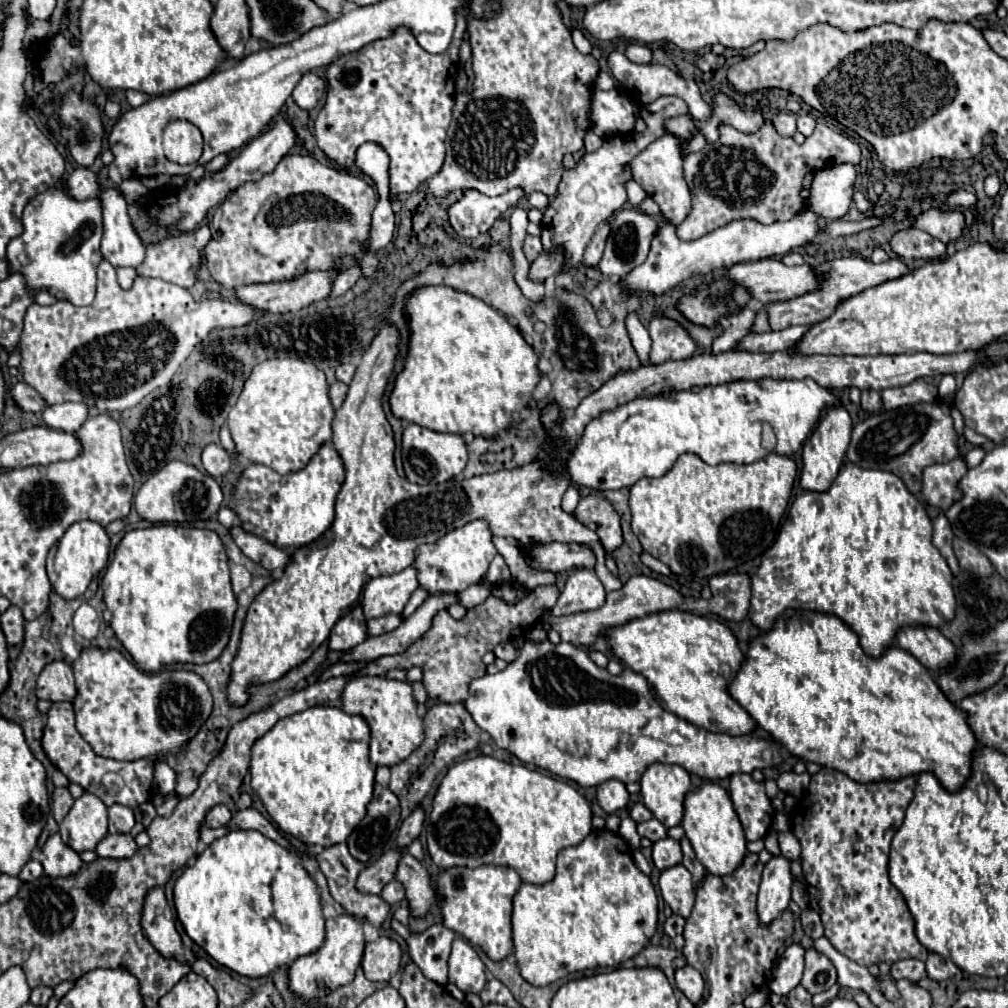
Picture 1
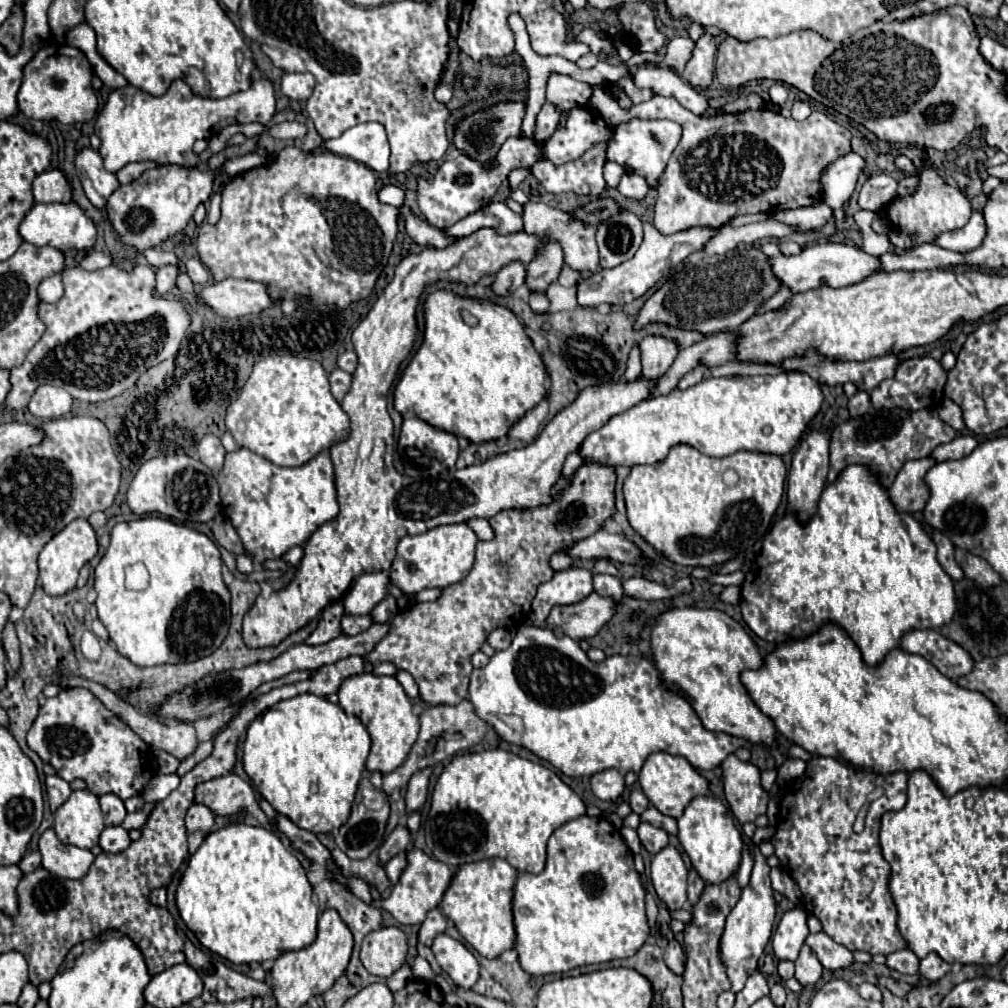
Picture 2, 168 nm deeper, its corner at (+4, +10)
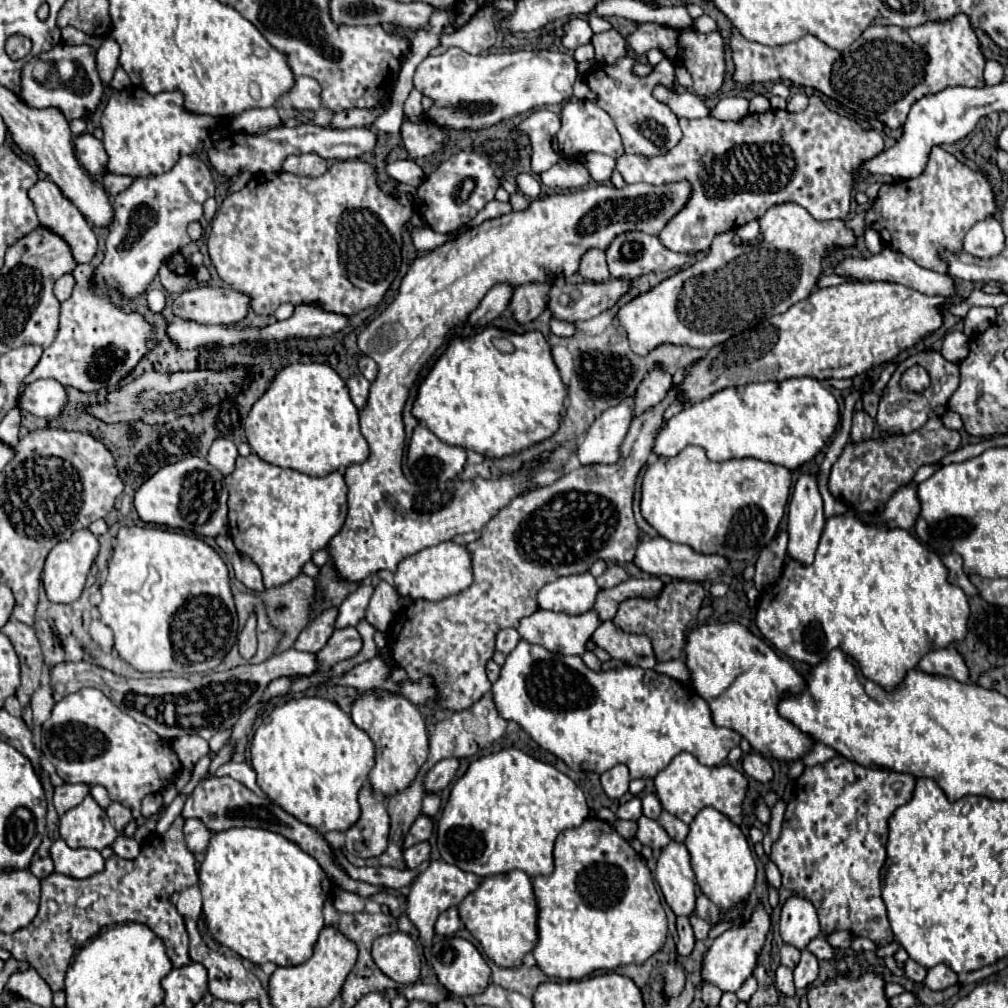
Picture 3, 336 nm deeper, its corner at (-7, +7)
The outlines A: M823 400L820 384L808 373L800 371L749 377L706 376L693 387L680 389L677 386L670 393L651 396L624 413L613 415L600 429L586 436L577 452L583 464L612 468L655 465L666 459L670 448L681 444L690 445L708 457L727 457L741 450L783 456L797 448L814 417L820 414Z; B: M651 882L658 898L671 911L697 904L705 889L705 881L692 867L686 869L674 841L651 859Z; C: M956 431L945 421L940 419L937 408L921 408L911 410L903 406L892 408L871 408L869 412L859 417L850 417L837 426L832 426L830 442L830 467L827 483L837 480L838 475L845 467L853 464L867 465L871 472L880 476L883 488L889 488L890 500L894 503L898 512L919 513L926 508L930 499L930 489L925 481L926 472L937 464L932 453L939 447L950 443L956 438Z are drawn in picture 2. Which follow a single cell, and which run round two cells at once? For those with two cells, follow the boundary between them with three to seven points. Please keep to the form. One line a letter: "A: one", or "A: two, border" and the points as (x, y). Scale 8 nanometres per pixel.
A: one
B: two, border (689, 871), (686, 877), (688, 904)
C: two, border (930, 456), (908, 460), (899, 469), (891, 485), (888, 487)

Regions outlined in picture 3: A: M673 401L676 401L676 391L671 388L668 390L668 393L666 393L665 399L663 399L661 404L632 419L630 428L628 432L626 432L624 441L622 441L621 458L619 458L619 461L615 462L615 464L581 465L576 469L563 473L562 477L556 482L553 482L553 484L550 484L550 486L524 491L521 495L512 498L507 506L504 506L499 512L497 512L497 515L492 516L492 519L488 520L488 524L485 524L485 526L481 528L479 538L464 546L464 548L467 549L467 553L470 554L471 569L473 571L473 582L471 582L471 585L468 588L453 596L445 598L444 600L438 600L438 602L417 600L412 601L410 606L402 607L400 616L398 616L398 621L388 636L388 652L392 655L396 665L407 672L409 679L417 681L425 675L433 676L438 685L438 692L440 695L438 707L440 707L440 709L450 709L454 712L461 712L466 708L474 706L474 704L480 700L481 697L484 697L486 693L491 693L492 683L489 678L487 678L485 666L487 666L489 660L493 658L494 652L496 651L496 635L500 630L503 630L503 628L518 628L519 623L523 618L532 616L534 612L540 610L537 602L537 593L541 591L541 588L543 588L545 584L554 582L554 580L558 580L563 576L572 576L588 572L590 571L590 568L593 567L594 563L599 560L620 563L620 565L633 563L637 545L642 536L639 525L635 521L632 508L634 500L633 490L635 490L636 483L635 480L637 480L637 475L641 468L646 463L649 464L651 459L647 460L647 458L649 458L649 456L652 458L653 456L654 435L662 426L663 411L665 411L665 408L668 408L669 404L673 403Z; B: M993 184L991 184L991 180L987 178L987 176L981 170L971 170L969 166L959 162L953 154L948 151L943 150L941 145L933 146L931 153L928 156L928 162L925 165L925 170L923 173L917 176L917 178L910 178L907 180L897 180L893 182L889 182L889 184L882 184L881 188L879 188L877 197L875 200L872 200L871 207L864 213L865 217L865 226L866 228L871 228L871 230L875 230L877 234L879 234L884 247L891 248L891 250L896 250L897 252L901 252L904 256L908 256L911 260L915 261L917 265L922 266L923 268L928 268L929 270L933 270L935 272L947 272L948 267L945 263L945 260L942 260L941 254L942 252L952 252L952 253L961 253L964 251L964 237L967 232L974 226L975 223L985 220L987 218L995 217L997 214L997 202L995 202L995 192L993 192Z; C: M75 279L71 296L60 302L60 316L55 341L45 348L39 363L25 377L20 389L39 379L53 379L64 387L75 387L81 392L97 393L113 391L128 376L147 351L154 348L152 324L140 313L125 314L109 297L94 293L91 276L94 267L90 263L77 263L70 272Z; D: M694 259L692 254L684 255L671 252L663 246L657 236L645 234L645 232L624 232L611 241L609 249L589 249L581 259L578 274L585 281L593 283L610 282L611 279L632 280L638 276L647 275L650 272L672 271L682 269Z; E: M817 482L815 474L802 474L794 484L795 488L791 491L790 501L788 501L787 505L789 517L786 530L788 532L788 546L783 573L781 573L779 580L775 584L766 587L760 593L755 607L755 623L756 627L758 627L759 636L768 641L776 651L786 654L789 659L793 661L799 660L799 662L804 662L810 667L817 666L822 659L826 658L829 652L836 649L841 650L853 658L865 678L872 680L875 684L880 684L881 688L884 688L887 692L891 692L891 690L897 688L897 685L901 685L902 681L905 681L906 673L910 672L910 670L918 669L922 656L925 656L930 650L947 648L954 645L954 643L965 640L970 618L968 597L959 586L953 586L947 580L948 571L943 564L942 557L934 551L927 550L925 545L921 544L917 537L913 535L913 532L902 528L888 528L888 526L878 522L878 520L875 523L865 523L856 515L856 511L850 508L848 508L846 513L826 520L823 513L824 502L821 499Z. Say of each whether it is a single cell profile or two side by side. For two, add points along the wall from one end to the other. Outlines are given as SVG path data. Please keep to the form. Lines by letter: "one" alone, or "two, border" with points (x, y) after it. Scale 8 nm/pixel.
A: one
B: one
C: one
D: two, border (606, 251), (605, 261), (612, 278)
E: two, border (826, 520), (814, 551), (813, 561), (810, 564), (805, 565), (795, 559), (786, 557)

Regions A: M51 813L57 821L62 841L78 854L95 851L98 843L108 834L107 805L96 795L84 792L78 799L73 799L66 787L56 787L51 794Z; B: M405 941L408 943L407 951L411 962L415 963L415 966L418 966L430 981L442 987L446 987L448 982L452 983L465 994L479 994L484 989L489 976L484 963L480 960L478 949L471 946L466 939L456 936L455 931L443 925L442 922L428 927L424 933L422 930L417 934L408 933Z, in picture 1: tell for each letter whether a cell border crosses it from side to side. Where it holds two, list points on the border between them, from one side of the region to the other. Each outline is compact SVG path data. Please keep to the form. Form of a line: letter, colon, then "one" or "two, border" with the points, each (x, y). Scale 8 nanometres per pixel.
A: two, border (75, 799), (67, 812), (58, 825)
B: two, border (456, 936), (451, 943), (446, 963), (447, 979), (449, 981)

